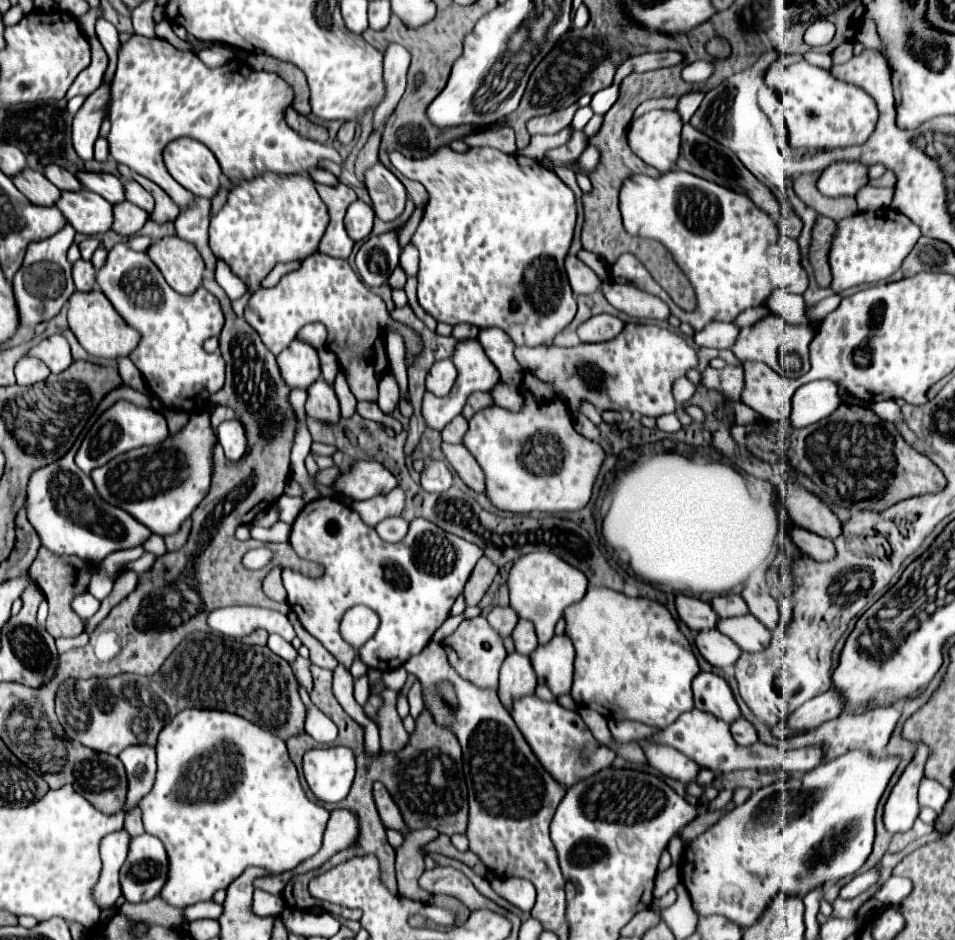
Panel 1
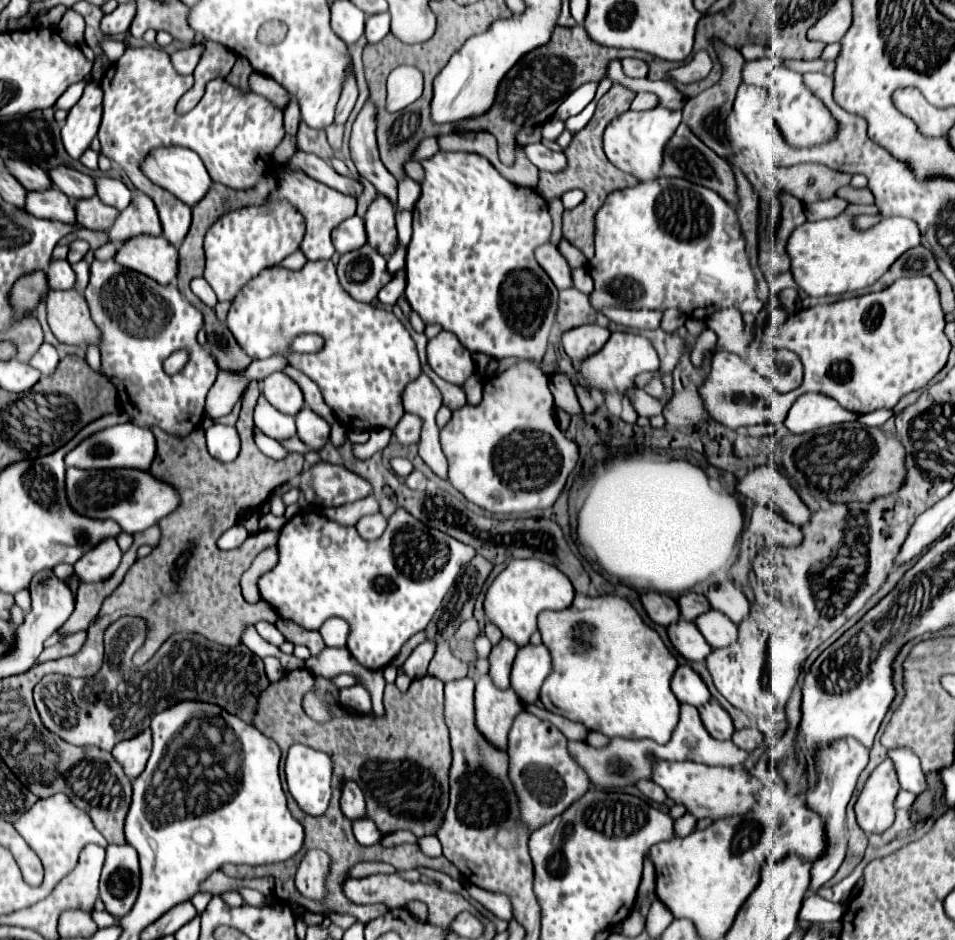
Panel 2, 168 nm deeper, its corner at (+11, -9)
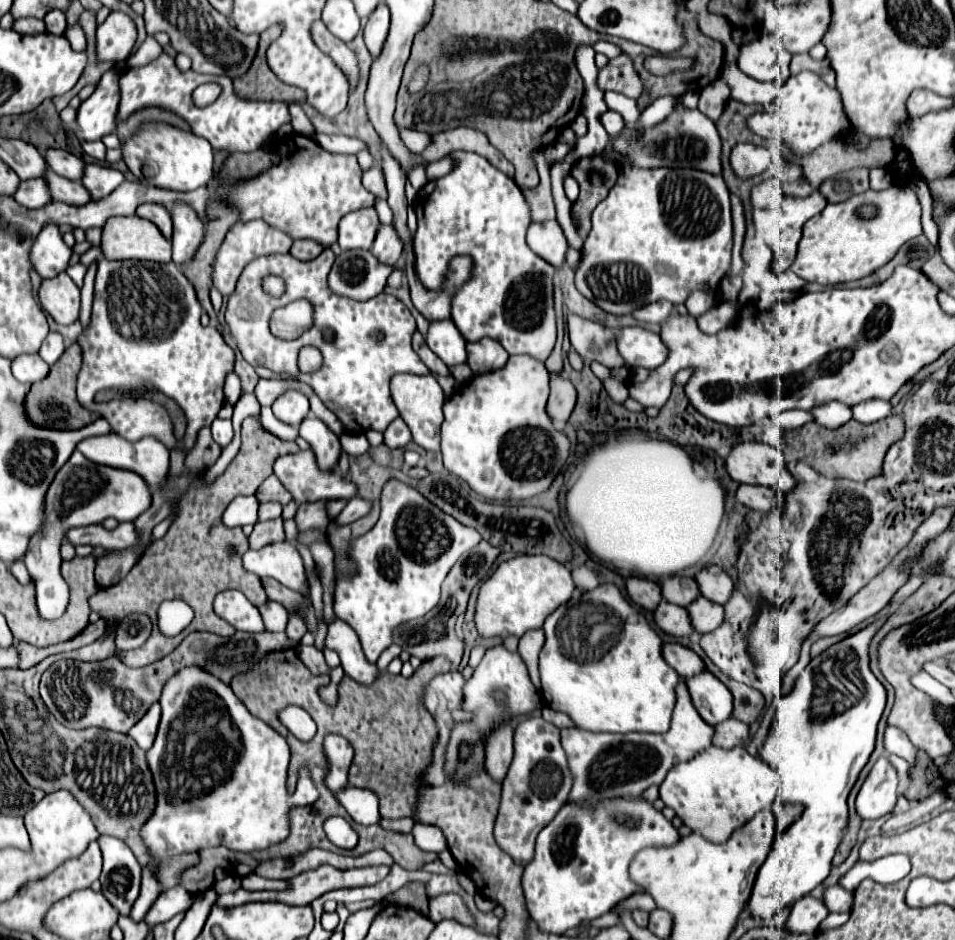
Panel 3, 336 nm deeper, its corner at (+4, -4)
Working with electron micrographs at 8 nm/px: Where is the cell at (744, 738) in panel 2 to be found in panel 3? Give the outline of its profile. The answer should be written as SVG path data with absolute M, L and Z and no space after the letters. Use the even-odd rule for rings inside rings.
M727 719L715 725L713 729L715 729L715 745L721 749L731 749L749 739L749 727L737 719Z

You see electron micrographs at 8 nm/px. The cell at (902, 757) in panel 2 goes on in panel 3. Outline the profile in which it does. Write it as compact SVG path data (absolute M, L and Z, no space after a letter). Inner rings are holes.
M893 725L885 727L885 741L883 741L883 745L885 745L885 751L903 757L911 765L915 763L917 747L907 739L907 735L899 727L893 727Z

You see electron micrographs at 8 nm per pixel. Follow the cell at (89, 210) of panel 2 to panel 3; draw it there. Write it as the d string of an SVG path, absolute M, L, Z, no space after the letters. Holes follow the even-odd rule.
M47 169L45 179L47 179L47 187L51 187L51 197L55 201L61 201L61 203L67 203L67 205L85 205L85 203L91 201L89 191L81 183L57 177L49 169Z

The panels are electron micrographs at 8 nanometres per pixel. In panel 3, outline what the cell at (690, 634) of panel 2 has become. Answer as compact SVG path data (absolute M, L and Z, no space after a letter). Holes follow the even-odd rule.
M667 601L659 603L659 607L655 607L653 619L659 629L663 629L665 633L675 635L675 637L687 637L693 631L685 607L675 607L673 603L667 603Z

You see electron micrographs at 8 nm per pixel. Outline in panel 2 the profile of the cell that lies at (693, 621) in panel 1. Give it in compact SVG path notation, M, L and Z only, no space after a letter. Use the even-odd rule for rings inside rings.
M648 592L642 596L642 604L648 612L648 616L662 626L670 626L674 622L680 620L680 608L678 602L666 594L656 594L656 592Z

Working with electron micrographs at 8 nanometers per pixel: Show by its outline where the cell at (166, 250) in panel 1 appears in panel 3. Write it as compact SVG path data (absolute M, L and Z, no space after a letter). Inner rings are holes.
M137 215L107 219L101 235L101 251L105 259L171 261L171 243L151 221Z

